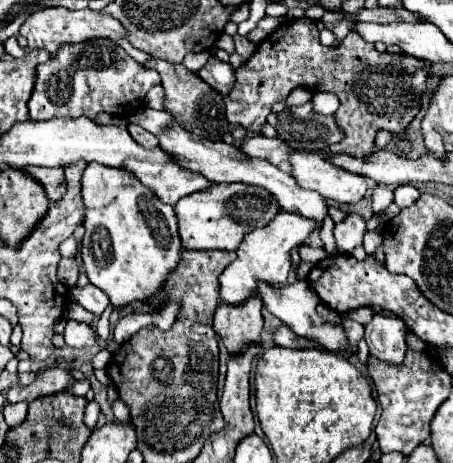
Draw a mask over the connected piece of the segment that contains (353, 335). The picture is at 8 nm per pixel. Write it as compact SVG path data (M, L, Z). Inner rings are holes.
M349 317L344 318L342 323L346 331L345 333L347 334L348 342L349 344L351 344L351 346L353 346L356 356L358 351L357 344L359 343L361 338L363 338L364 326L350 319Z

